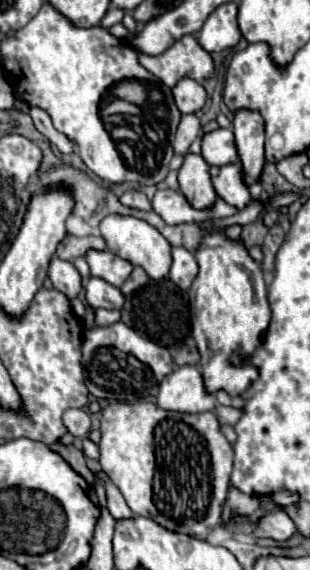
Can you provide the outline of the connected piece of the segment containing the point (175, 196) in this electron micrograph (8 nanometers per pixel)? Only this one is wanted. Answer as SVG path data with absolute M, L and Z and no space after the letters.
M160 189L156 191L152 199L154 211L168 223L168 225L178 225L178 223L196 223L204 219L216 219L216 217L228 217L234 215L238 209L224 203L220 197L216 203L208 209L194 209L188 199L184 197L182 191L172 191L172 189Z

